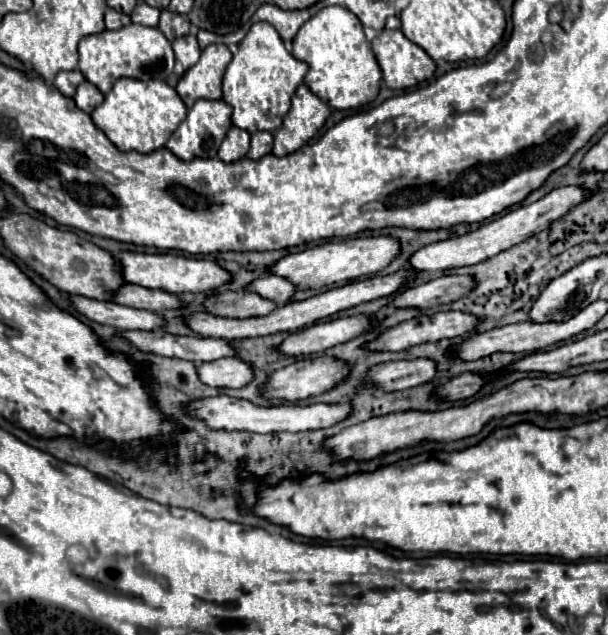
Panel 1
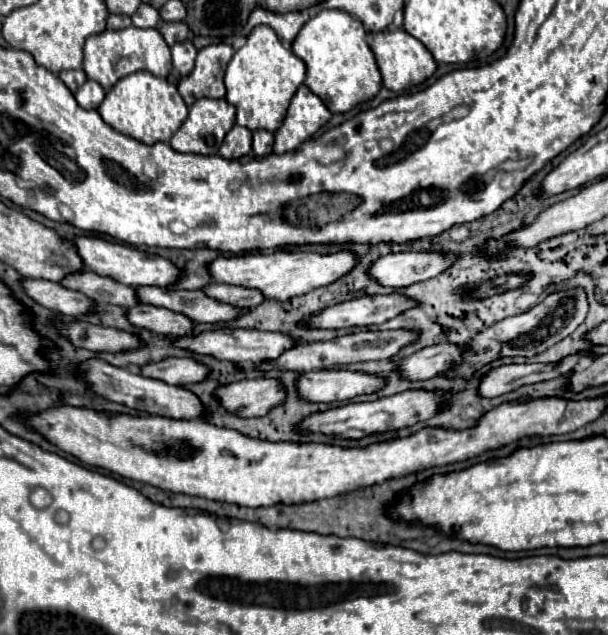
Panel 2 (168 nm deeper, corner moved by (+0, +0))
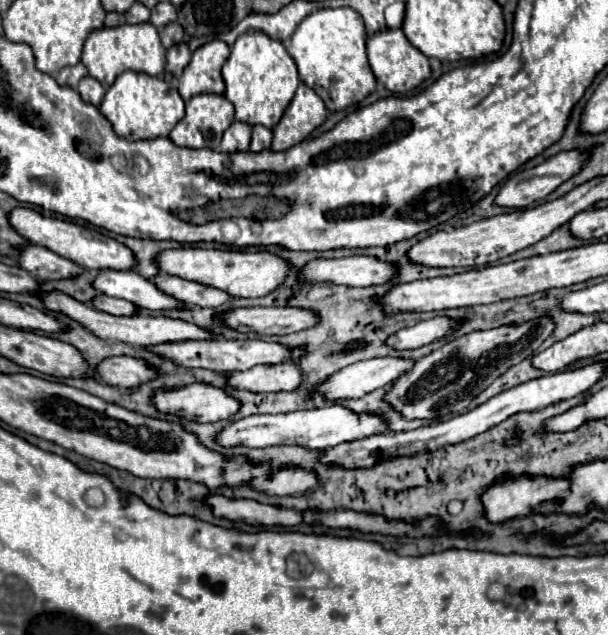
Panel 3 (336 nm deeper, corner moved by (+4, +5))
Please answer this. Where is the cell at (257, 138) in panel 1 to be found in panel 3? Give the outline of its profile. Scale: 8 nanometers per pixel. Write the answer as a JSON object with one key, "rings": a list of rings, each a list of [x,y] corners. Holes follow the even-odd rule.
{"rings":[[[254,125],[252,127],[252,143],[250,143],[250,151],[264,151],[270,149],[272,143],[272,131],[264,125]]]}

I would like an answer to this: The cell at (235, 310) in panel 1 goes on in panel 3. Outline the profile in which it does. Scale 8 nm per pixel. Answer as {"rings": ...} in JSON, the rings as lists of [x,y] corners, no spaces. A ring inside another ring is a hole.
{"rings":[[[104,269],[98,273],[94,287],[110,297],[120,297],[136,303],[142,309],[164,311],[164,309],[188,309],[188,305],[156,287],[152,279],[146,279],[134,271],[112,271]]]}

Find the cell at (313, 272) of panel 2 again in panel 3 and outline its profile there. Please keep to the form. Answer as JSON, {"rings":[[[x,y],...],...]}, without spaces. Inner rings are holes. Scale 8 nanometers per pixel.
{"rings":[[[168,249],[158,255],[158,265],[162,273],[178,275],[182,279],[192,279],[206,283],[210,287],[222,289],[232,297],[264,297],[278,289],[288,277],[292,265],[268,251],[236,251],[236,249]]]}

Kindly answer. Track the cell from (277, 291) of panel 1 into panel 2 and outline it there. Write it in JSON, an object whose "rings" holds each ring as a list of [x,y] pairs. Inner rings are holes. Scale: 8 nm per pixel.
{"rings":[[[218,282],[206,284],[202,288],[202,292],[208,294],[208,298],[214,298],[218,302],[224,302],[224,304],[230,304],[230,306],[236,306],[236,308],[254,308],[260,302],[264,302],[264,296],[258,290],[218,284]]]}

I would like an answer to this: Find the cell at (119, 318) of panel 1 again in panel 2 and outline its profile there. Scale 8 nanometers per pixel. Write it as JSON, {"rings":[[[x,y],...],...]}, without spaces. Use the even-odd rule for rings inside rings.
{"rings":[[[22,278],[22,288],[34,302],[38,302],[40,306],[44,306],[52,312],[60,312],[66,316],[80,316],[84,312],[94,310],[90,298],[86,298],[80,292],[68,290],[68,288],[60,286],[58,282]]]}

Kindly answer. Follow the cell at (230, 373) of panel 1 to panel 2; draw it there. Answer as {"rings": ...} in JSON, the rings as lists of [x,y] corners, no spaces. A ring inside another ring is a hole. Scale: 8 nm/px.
{"rings":[[[164,358],[160,362],[150,362],[140,366],[140,374],[144,378],[162,380],[166,384],[186,386],[186,384],[204,380],[208,374],[208,368],[198,364],[192,358]]]}

